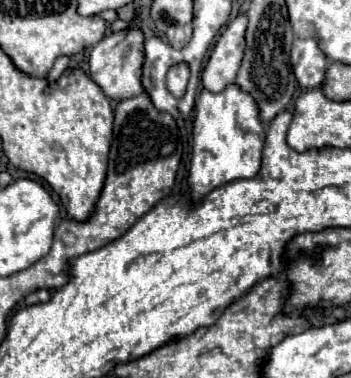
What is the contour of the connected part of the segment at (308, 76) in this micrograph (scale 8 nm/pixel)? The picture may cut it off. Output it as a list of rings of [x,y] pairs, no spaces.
[[[294,39],[292,53],[290,53],[290,65],[292,65],[296,81],[302,87],[314,89],[324,83],[326,69],[328,69],[328,57],[318,49],[316,41]]]

